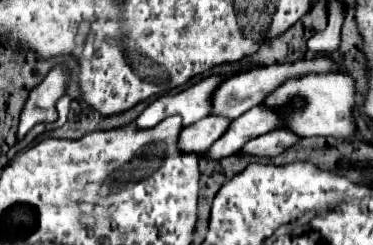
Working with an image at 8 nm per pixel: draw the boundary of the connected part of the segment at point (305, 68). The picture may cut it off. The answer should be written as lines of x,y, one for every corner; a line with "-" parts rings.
317,56
313,60
295,60
295,62
285,62
285,64
273,64
273,66
261,66
249,72
239,72
231,78
227,78
213,94
213,114
227,116
231,120
239,118
243,112
247,112
253,106
259,106
265,102
265,98
281,84
293,78
303,78
305,74
329,74
329,72
341,72
337,62
331,56

